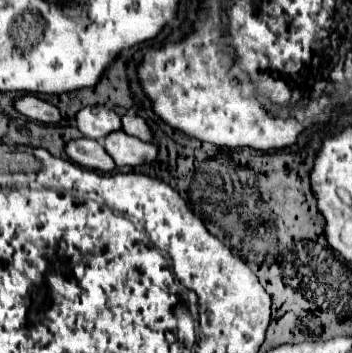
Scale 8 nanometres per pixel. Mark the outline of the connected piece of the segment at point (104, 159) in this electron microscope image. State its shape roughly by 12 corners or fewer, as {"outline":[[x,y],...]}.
{"outline":[[90,138],[68,142],[72,162],[92,170],[116,168],[100,142]]}

